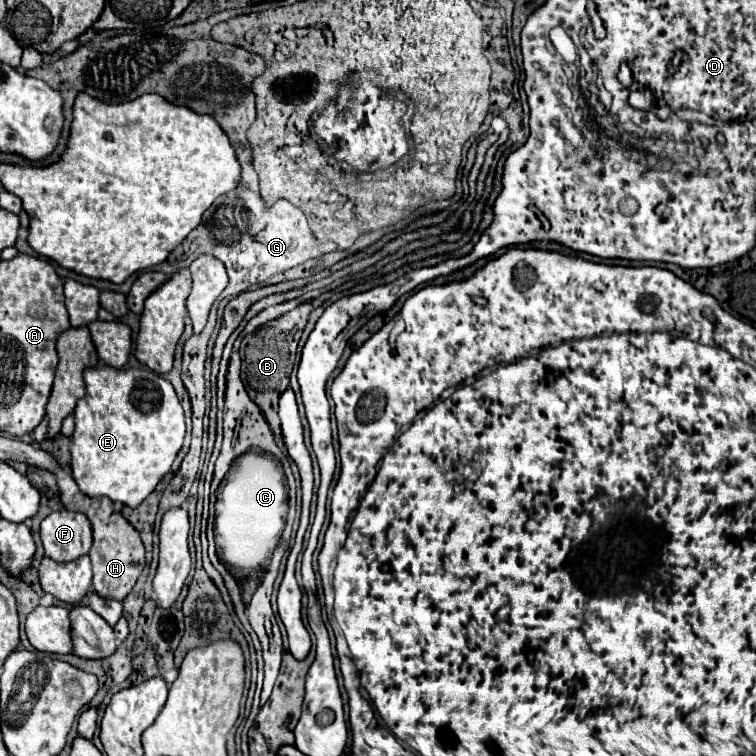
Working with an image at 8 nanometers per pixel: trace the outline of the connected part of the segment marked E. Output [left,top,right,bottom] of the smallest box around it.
[71,365,185,507]

